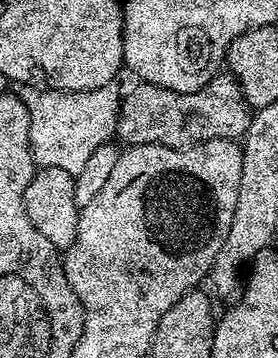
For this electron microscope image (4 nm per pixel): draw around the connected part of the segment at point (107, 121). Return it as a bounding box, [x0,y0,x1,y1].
[26,85,122,177]

